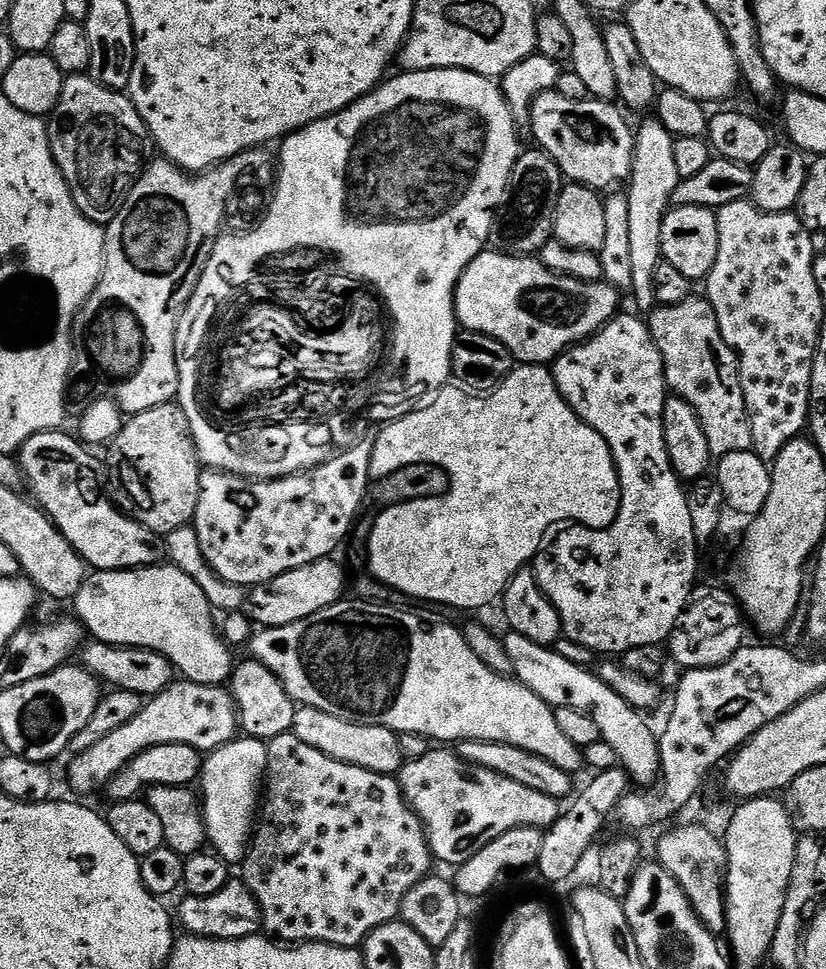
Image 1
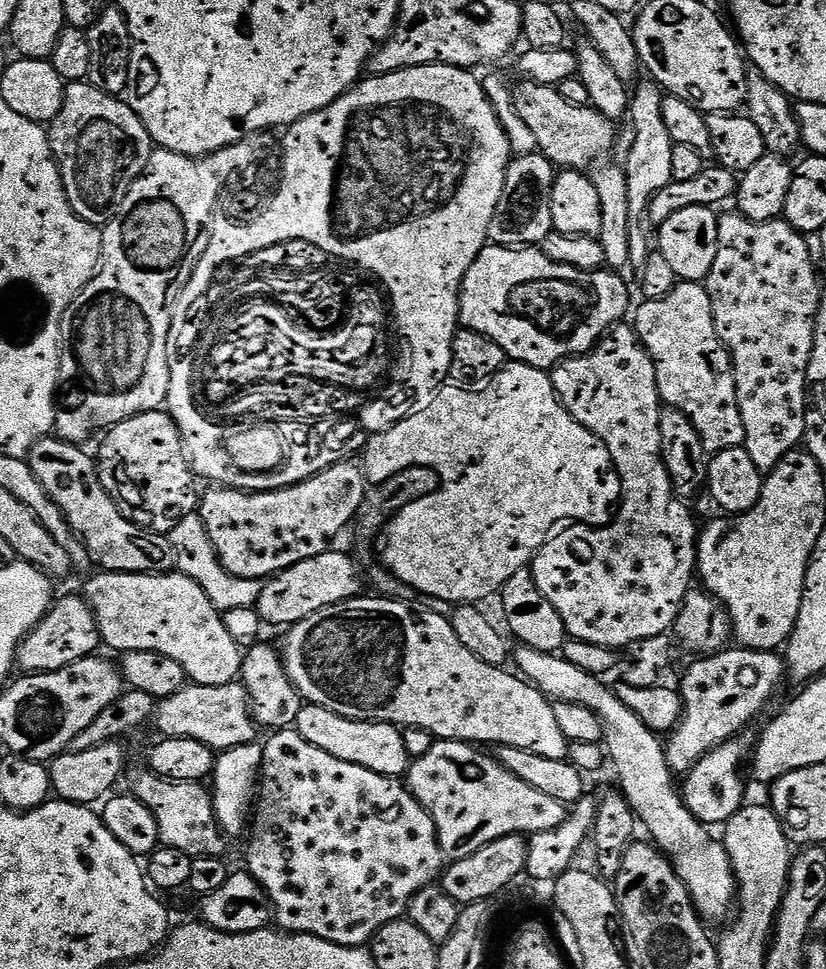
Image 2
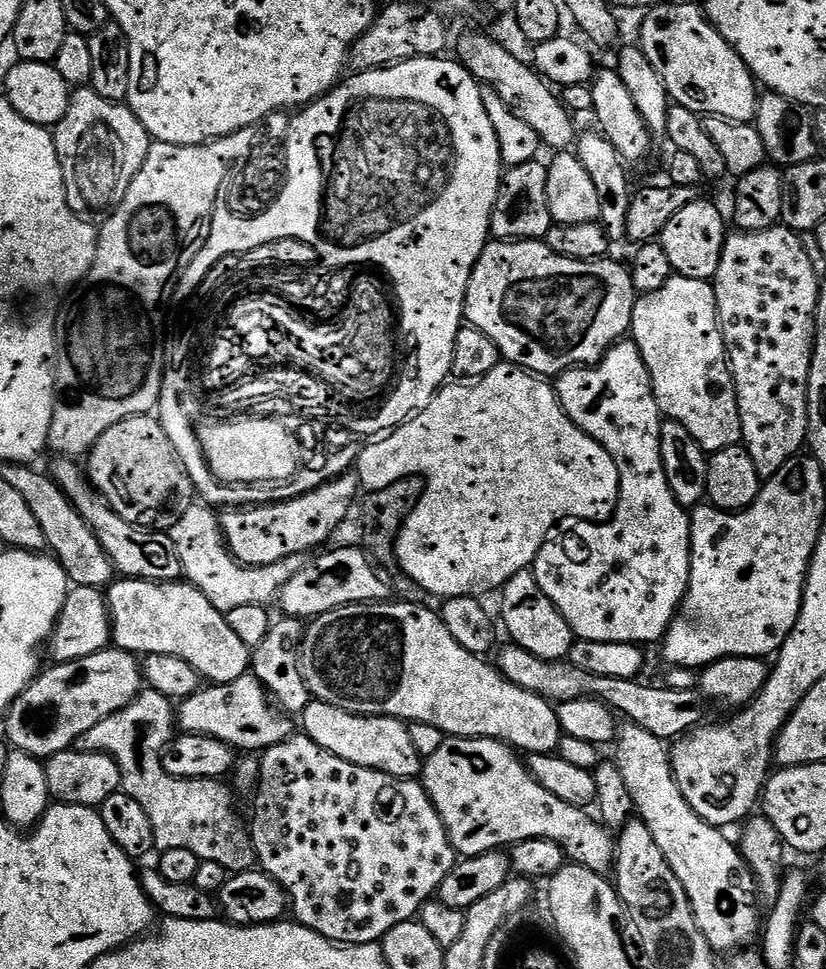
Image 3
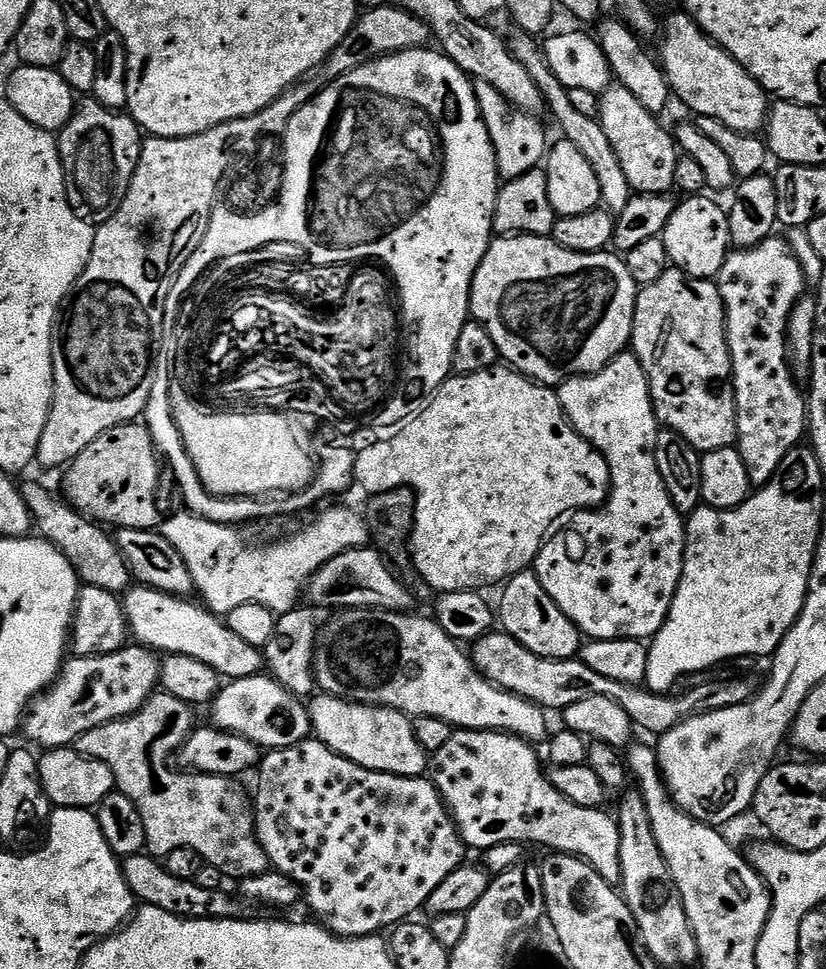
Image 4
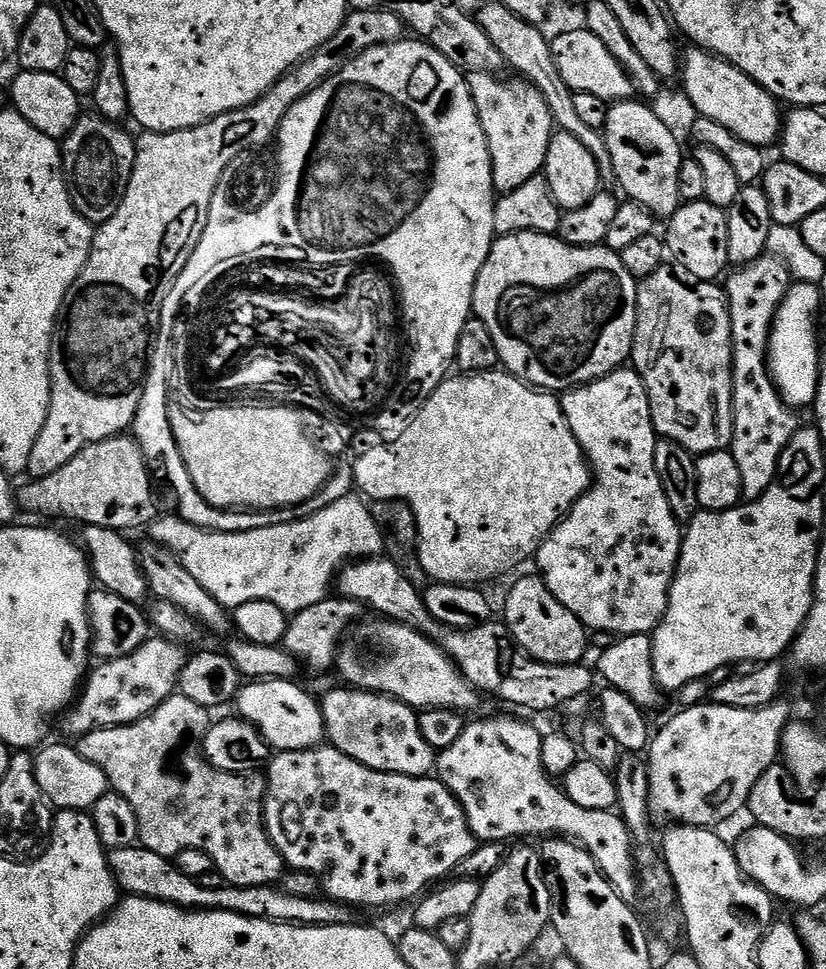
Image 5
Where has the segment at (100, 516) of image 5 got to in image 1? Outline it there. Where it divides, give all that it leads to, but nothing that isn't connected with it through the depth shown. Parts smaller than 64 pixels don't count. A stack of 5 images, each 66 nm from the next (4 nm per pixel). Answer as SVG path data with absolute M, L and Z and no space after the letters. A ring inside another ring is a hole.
M163 404L135 413L109 444L106 488L112 503L125 516L131 516L161 538L195 521L202 465L190 422L186 422L179 404Z

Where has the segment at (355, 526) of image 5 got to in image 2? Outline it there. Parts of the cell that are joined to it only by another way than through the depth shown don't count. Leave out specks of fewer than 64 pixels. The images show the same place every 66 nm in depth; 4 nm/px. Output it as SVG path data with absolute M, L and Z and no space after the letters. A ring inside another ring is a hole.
M199 514L183 516L166 535L170 546L174 546L176 568L180 575L198 582L198 586L202 586L206 598L210 598L210 602L221 614L243 607L255 609L260 597L261 581L238 578L224 569Z

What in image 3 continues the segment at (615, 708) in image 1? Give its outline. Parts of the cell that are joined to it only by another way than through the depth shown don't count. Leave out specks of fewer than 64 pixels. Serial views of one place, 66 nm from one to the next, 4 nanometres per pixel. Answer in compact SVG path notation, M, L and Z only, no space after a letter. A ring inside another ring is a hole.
M625 723L614 741L615 748L614 763L622 770L635 815L646 822L650 834L654 834L654 842L658 842L658 850L670 862L670 870L674 870L678 882L682 882L694 922L698 922L698 930L702 930L713 953L731 953L751 945L748 943L755 932L757 935L762 912L760 916L756 909L758 889L739 847L688 805L682 790L678 790L665 741L654 738L642 726Z

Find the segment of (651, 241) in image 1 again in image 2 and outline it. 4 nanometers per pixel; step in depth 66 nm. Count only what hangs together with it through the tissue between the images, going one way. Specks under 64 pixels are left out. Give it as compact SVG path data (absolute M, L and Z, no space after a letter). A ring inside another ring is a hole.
M644 78L631 89L627 115L632 116L632 149L628 152L628 161L622 167L626 174L626 186L630 197L630 264L633 269L643 268L650 251L648 245L649 229L642 223L648 202L658 190L665 188L673 181L670 174L670 150L673 142L666 122L662 122L662 102L665 93L659 84L651 78ZM644 80L644 81L643 81ZM640 220L641 224L640 225ZM644 228L645 229L644 229Z

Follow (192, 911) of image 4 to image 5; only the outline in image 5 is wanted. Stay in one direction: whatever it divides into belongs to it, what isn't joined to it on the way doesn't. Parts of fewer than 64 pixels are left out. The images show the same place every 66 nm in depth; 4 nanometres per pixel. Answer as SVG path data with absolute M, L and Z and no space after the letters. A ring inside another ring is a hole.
M139 843L134 846L126 846L122 850L109 851L108 865L121 893L129 896L145 896L185 910L242 914L246 918L269 920L275 924L296 924L299 928L325 928L326 926L351 924L354 920L353 909L347 904L316 896L294 898L294 894L286 894L283 887L271 884L234 886L224 882L218 888L204 888L200 885L199 880L182 874L182 870L178 870L176 863L169 857L154 854L154 850L145 848Z

